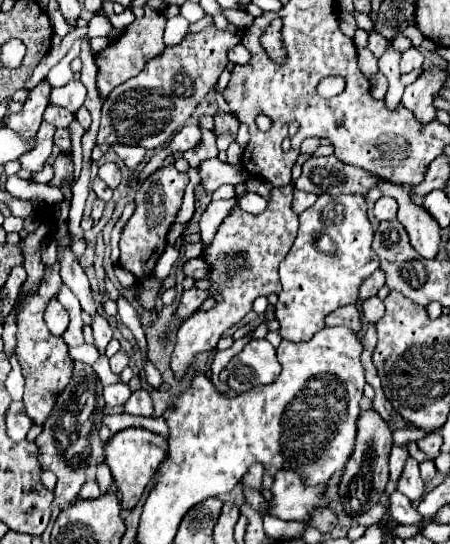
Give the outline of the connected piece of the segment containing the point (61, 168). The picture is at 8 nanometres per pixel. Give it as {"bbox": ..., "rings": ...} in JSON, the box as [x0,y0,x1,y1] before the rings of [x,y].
{"bbox":[51,156,73,186],"rings":[[[57,156],[57,160],[53,162],[53,168],[55,168],[55,178],[51,180],[51,186],[59,186],[63,184],[65,180],[71,184],[73,180],[73,162],[71,162],[71,156]]]}

